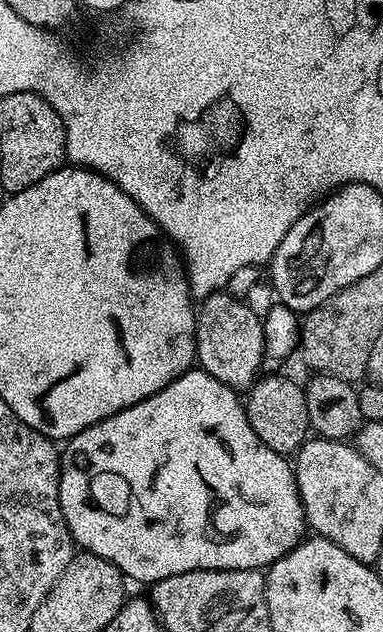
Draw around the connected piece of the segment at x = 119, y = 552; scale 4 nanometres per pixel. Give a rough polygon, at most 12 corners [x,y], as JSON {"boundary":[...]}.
{"boundary":[[192,368],[59,463],[80,551],[154,584],[270,568],[292,463]]}

